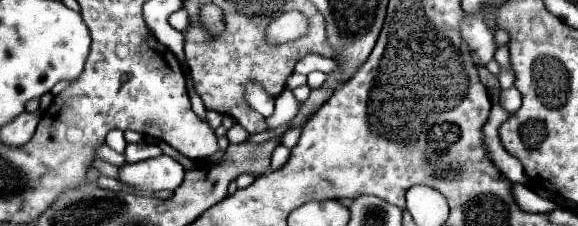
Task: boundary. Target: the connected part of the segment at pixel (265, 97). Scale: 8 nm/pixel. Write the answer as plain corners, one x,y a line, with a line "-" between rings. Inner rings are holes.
248,82
248,84
246,84
246,94
244,94
244,98
246,98
246,104
248,104
252,110
260,112
264,118
268,118
268,116
274,112
274,96
270,96
270,94
262,88
262,84
258,84
258,82

